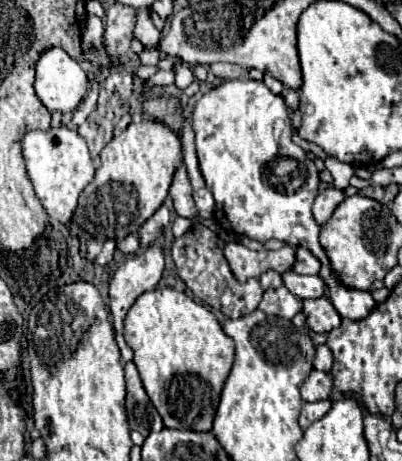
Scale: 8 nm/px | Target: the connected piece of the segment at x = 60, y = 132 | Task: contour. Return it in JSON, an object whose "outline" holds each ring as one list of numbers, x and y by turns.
{"outline":[[67,126,49,128,45,132,31,130,23,136,23,160,27,176,35,188,35,196,49,214,53,222,65,224,71,220,73,210,77,208,77,198,83,188,93,180,95,164,89,156,85,138]]}

